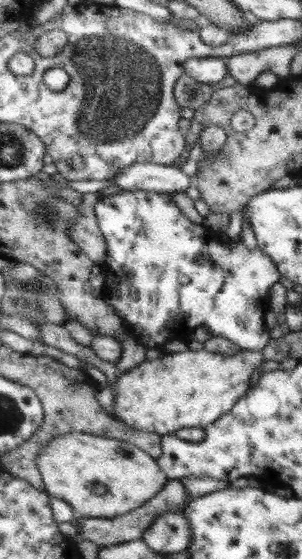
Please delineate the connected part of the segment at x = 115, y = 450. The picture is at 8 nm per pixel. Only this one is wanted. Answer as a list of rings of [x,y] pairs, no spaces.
[[[87,432],[63,434],[51,440],[39,452],[36,468],[44,492],[71,504],[74,520],[126,514],[154,498],[169,480],[158,468],[156,459],[141,448],[123,440]]]

